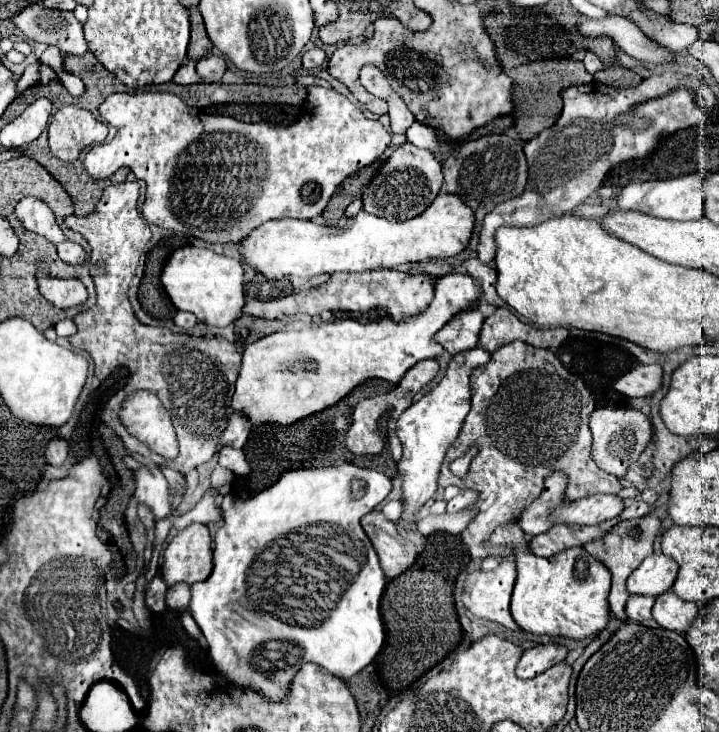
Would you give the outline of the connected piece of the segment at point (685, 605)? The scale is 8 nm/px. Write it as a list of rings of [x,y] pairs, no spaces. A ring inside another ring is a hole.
[[[666,591],[656,597],[652,617],[664,629],[670,629],[676,633],[686,633],[686,629],[690,629],[690,621],[694,621],[694,617],[698,617],[698,605],[680,599],[672,591]]]

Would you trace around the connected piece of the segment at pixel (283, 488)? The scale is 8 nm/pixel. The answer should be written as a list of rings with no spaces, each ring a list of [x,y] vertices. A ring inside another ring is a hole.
[[[342,463],[324,469],[286,471],[278,483],[246,501],[233,498],[233,494],[224,496],[222,527],[214,537],[214,567],[208,579],[190,587],[192,597],[188,611],[208,641],[212,663],[228,683],[240,689],[254,689],[264,699],[282,701],[294,675],[304,663],[318,663],[326,671],[332,671],[332,675],[350,679],[374,661],[384,645],[380,599],[386,587],[386,577],[360,519],[374,511],[376,505],[388,497],[390,489],[392,483],[384,473],[354,463]],[[238,597],[246,597],[242,607],[250,609],[250,613],[262,613],[262,609],[266,609],[278,619],[286,619],[286,637],[274,637],[274,621],[254,621],[254,617],[250,617],[250,623],[260,631],[242,631],[242,621],[226,621],[226,617],[222,617],[222,605],[238,603]],[[234,623],[238,625],[238,631],[232,631],[230,639],[228,627],[234,629]],[[270,641],[290,645],[290,657],[294,655],[298,659],[262,657],[262,645],[270,645]]]

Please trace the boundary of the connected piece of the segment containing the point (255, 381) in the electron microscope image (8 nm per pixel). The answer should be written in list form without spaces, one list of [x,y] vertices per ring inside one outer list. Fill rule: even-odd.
[[[450,273],[438,277],[436,293],[428,309],[406,323],[394,323],[392,319],[372,323],[342,319],[298,331],[270,333],[244,349],[232,407],[248,415],[254,425],[290,425],[334,405],[366,379],[376,377],[398,383],[418,361],[444,353],[442,345],[434,341],[434,335],[458,313],[468,311],[476,301],[482,301],[482,295],[482,287],[470,275]]]

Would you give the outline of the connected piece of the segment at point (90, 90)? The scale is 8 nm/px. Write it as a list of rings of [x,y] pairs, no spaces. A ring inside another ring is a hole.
[[[90,51],[80,57],[74,57],[74,55],[66,57],[66,71],[72,75],[78,75],[86,85],[86,91],[80,97],[70,95],[70,105],[88,109],[90,113],[98,113],[98,105],[110,93],[128,91],[128,87],[122,85],[122,81],[118,81],[102,63],[98,63],[94,53]]]

